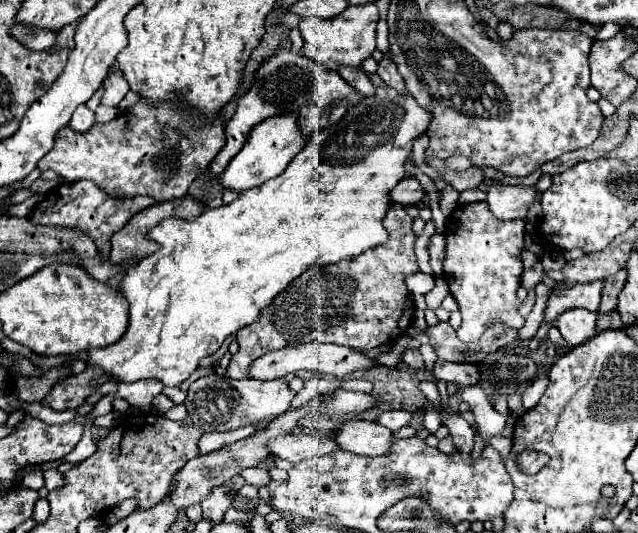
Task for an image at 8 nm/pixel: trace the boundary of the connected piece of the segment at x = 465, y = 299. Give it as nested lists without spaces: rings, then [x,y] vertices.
[[[486,202],[460,204],[458,210],[448,216],[444,278],[448,280],[450,294],[456,298],[462,312],[462,326],[458,328],[458,338],[462,342],[476,342],[492,322],[506,324],[514,330],[524,326],[524,318],[518,314],[520,302],[516,298],[522,274],[522,248],[524,222],[500,222],[492,216]]]

